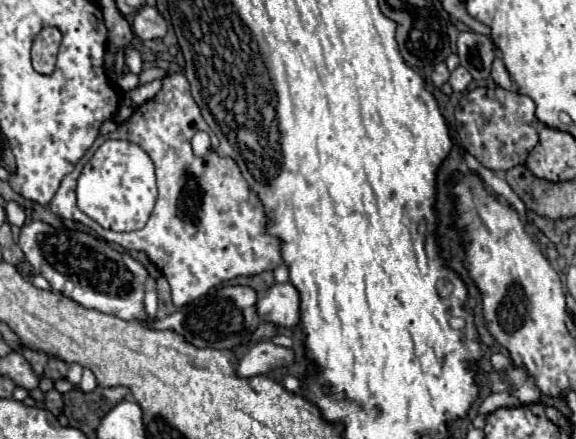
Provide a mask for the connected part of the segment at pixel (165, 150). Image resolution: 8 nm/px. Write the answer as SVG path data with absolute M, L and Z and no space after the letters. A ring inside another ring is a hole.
M183 74L165 76L163 90L145 104L141 104L131 114L131 118L125 120L115 132L107 134L107 138L123 138L135 142L151 156L155 164L159 196L149 216L149 222L135 232L113 232L103 230L95 220L89 220L89 216L85 216L77 208L77 176L81 174L83 164L91 158L89 154L93 148L89 148L87 154L77 162L73 172L65 176L65 180L61 180L61 186L49 206L53 214L89 226L97 232L99 238L111 244L119 244L127 250L147 252L149 260L155 262L157 268L167 276L175 306L183 306L201 298L213 286L225 280L233 280L237 276L255 276L263 270L277 268L281 262L281 240L277 240L277 236L273 234L267 234L265 224L269 222L269 218L265 216L265 208L257 192L253 192L241 176L237 162L233 158L217 156L215 152L203 158L197 158L191 152L191 138L199 130L205 130L211 136L213 146L219 144L217 136L211 132L201 112L197 110L197 104L189 92L187 78Z

